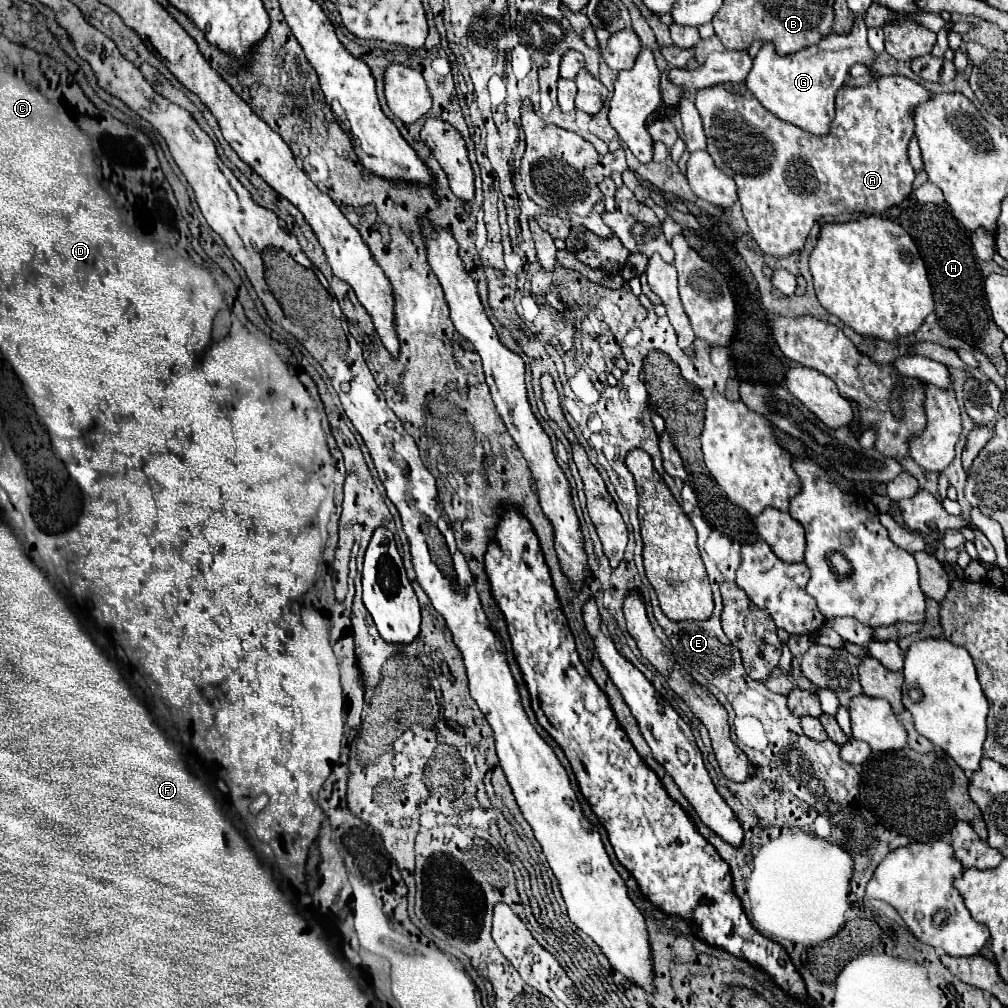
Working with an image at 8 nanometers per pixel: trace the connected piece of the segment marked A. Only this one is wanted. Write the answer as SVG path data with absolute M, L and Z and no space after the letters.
M900 75L878 77L862 87L840 87L836 93L836 117L832 129L822 137L780 121L776 115L766 113L756 99L734 95L724 85L700 89L696 93L696 109L708 137L710 157L716 167L738 185L742 213L752 237L764 253L784 257L804 247L818 217L854 211L884 211L902 203L912 193L914 167L908 161L908 141L914 135L912 117L916 107L930 97L932 93L926 87Z

